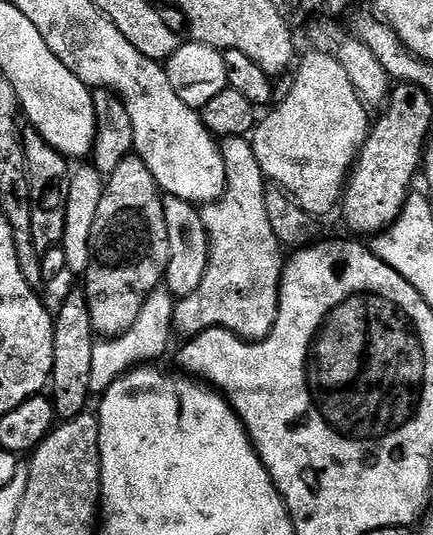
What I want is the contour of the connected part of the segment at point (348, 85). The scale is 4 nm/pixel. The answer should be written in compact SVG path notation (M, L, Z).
M326 53L311 55L303 64L298 64L299 71L294 72L295 80L290 96L283 103L278 104L273 110L268 110L267 116L256 122L249 142L255 150L257 161L261 165L264 176L276 188L282 188L287 195L297 202L305 212L321 219L334 208L338 208L343 198L343 189L347 185L351 169L355 165L363 143L367 139L369 119L367 123L368 104L359 98L353 81L349 81L349 73Z

